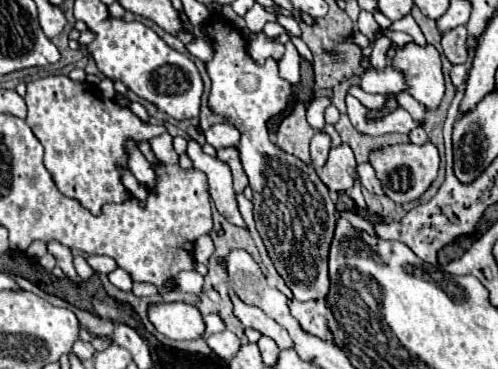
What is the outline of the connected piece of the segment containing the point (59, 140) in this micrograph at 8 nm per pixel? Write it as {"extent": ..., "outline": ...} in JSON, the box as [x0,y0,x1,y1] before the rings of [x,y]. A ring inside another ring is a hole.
{"extent":[25,75,167,213],"outline":[[[51,75],[45,79],[31,81],[27,85],[25,101],[29,107],[27,125],[45,147],[45,167],[53,175],[59,191],[67,197],[81,201],[81,205],[87,207],[91,213],[99,213],[105,203],[123,203],[129,197],[127,189],[121,183],[121,167],[127,167],[127,155],[123,151],[125,139],[135,139],[139,143],[167,131],[165,125],[143,123],[129,109],[121,109],[115,101],[105,99],[97,85],[77,83],[65,75]]]}

